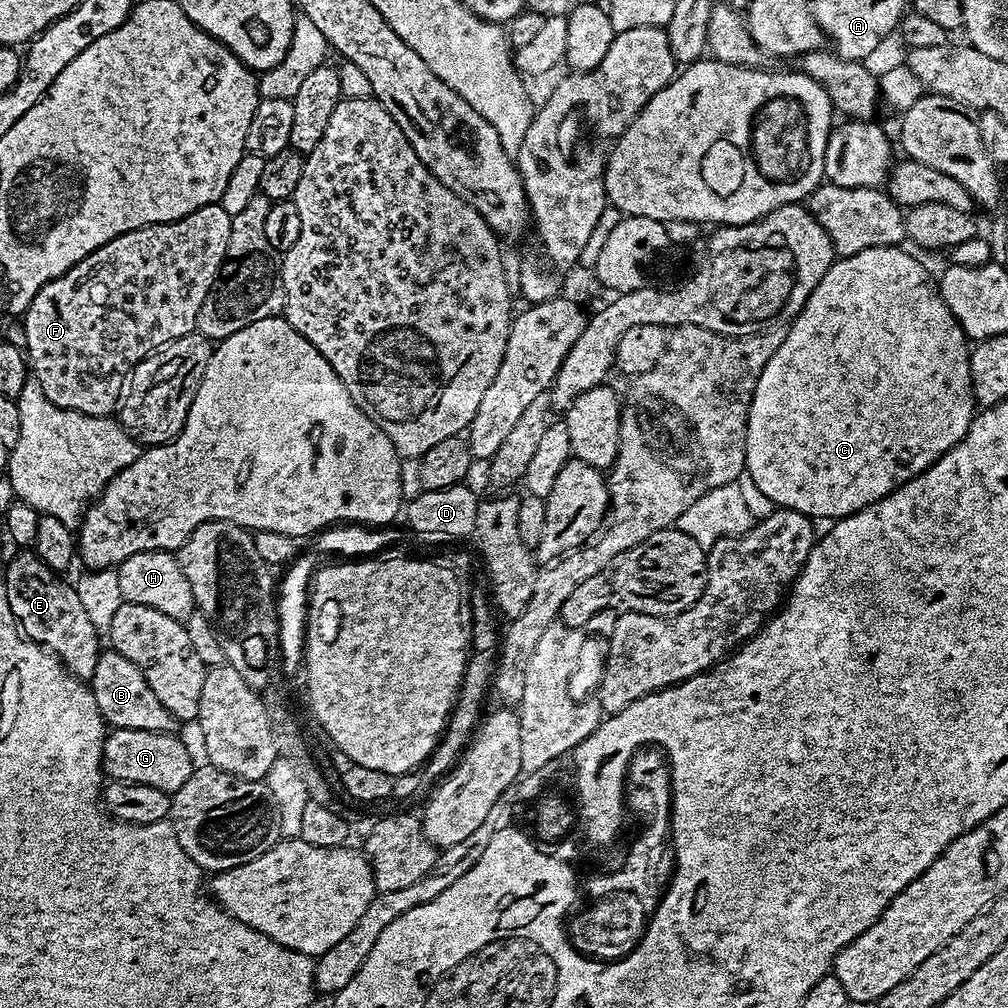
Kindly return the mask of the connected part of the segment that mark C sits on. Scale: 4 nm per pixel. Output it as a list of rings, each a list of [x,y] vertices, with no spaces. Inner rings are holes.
[[[874,246],[858,254],[833,259],[830,270],[822,274],[822,282],[814,286],[802,310],[787,325],[782,346],[778,346],[778,354],[774,354],[774,358],[766,362],[766,370],[762,370],[762,378],[758,378],[758,386],[754,390],[754,398],[748,411],[746,471],[754,478],[758,490],[762,490],[762,494],[766,494],[766,498],[770,498],[776,508],[798,510],[817,521],[837,521],[853,516],[858,510],[889,496],[907,480],[913,480],[919,472],[925,472],[931,464],[959,444],[960,439],[968,433],[968,427],[972,425],[974,401],[968,361],[970,341],[954,314],[950,314],[944,299],[940,297],[940,289],[934,276],[902,249],[900,246]]]

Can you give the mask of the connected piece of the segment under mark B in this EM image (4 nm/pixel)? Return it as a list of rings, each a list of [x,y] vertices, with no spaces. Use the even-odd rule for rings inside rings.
[[[115,650],[101,651],[94,666],[90,687],[94,694],[94,702],[98,702],[98,710],[104,715],[105,725],[151,732],[177,731],[176,717],[168,713],[162,702],[158,702],[158,694],[150,690],[142,670],[138,670],[138,666],[134,666],[134,662],[130,662],[130,658],[126,658],[122,653]]]

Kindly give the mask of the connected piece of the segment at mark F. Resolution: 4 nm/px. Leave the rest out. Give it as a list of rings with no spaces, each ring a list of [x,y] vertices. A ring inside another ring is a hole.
[[[219,202],[207,204],[174,222],[147,224],[118,234],[70,270],[46,282],[22,314],[23,347],[44,397],[68,412],[111,417],[133,366],[164,345],[196,331],[198,310],[202,310],[224,261],[231,221],[232,216]]]

